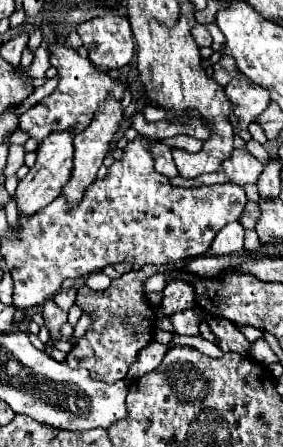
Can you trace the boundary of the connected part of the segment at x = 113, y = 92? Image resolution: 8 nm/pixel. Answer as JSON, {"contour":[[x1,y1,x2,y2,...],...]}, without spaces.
{"contour":[[55,42,51,46,51,64,59,72,59,86,55,88,55,92,51,96,43,98,39,104,31,106,19,118,19,128,23,132,27,132,29,138,35,140,37,144,41,144,51,132,59,132,59,130,79,134,81,130,85,130,85,126,89,126,89,122,91,122,93,114,97,112,97,106,101,106,101,102,107,102,109,98,121,100,125,90,129,88,127,82,123,82,119,78,111,78,107,72,97,70,89,58,81,58,77,54,77,50,65,48,59,42]]}

